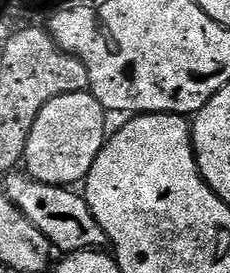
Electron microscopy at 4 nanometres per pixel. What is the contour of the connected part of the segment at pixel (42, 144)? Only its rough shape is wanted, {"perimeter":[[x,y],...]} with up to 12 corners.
{"perimeter":[[89,90],[48,101],[28,137],[25,174],[81,184],[108,142]]}

